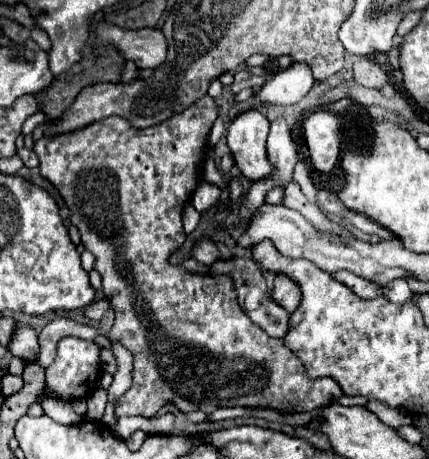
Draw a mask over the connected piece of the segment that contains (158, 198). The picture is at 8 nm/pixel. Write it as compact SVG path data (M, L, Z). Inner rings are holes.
M204 96L200 98L196 104L192 104L190 108L186 108L184 112L172 116L170 120L164 120L162 124L150 126L146 130L136 130L128 124L128 120L120 118L120 116L108 116L104 120L98 120L96 124L88 124L80 130L68 132L68 134L60 134L60 136L42 136L36 144L34 144L34 152L40 158L40 174L54 184L54 188L60 192L60 196L64 198L66 208L70 210L70 220L72 224L80 230L82 236L82 244L86 246L86 250L90 250L96 256L94 268L100 272L102 276L102 292L104 298L108 298L110 308L116 312L116 322L110 330L110 340L118 340L120 344L124 344L132 354L134 354L134 378L132 378L132 388L118 398L114 414L120 416L154 416L164 404L172 402L180 412L192 412L192 410L202 410L202 412L214 412L222 406L256 406L256 408L274 408L280 412L310 412L314 408L320 406L328 406L332 402L336 402L342 396L342 388L336 380L332 378L320 378L320 380L310 380L304 364L300 362L300 358L284 344L284 340L280 338L270 338L258 324L254 324L246 312L240 308L238 300L236 300L236 288L232 288L232 280L228 280L226 276L212 276L210 274L202 275L179 266L169 263L169 257L178 248L184 240L184 228L182 228L182 208L184 204L192 198L198 182L200 182L200 174L202 174L202 162L204 162L204 154L208 148L208 134L210 128L214 124L214 120L218 118L218 106L214 102L214 98Z

